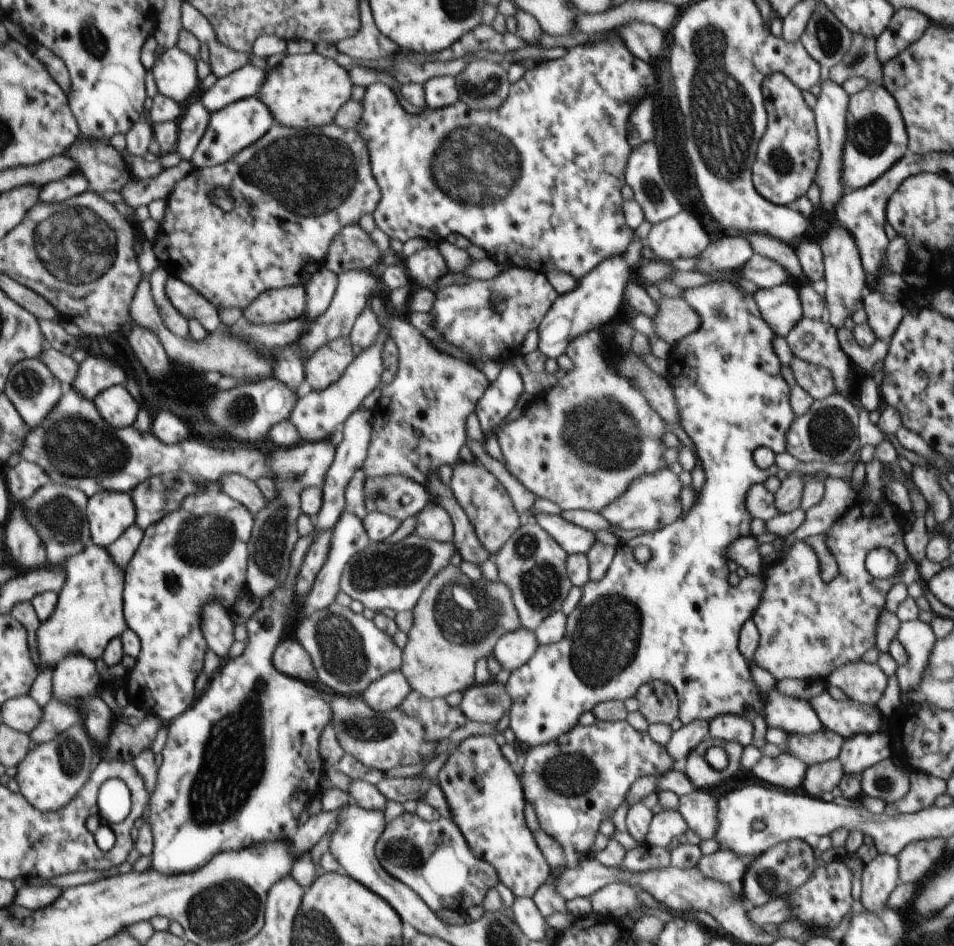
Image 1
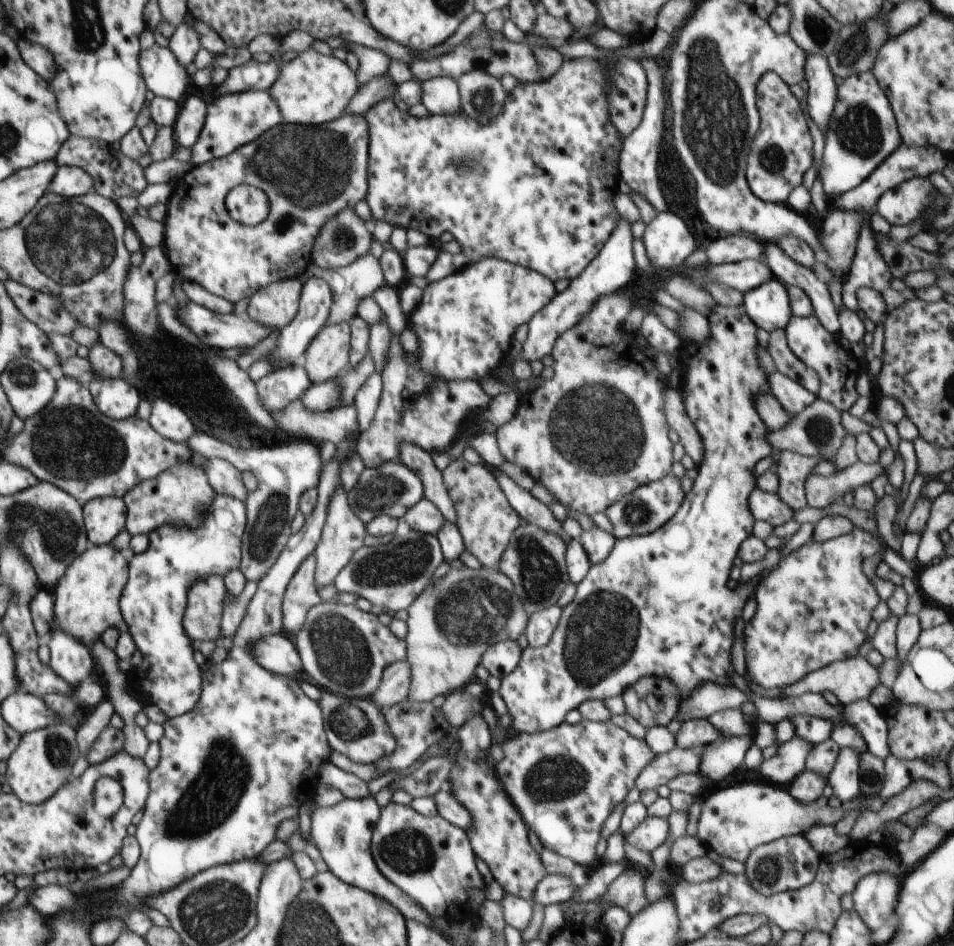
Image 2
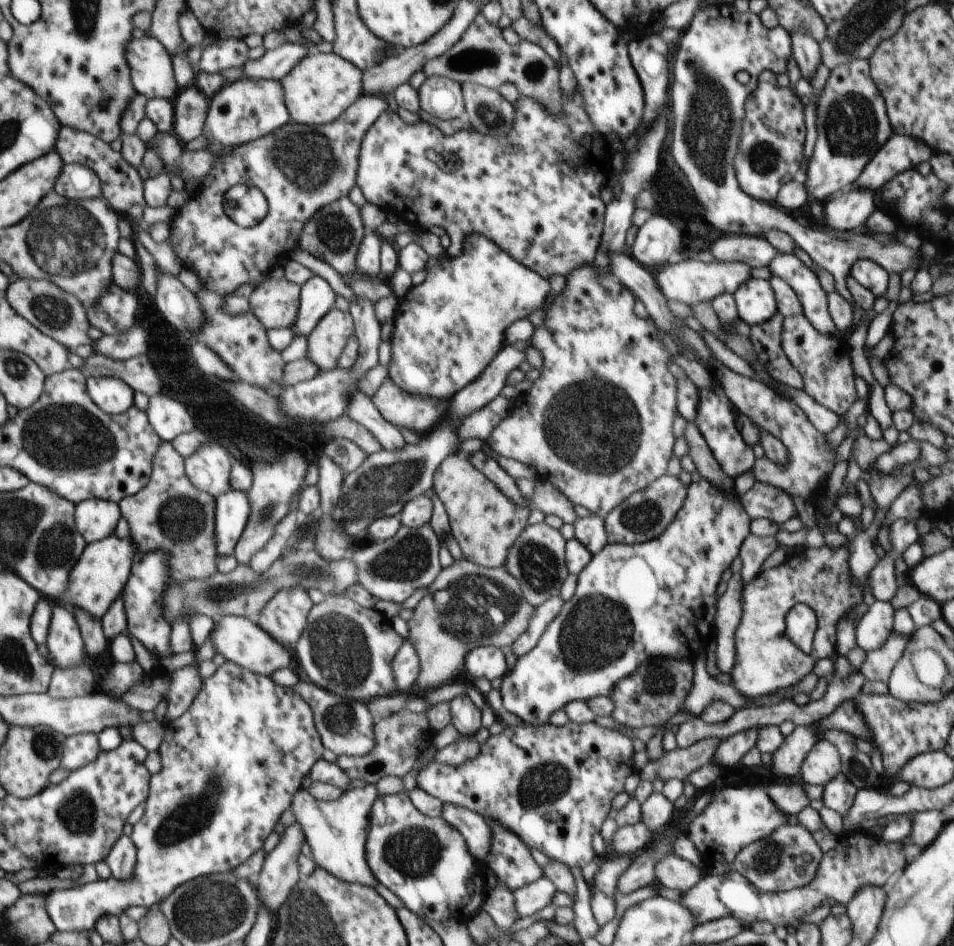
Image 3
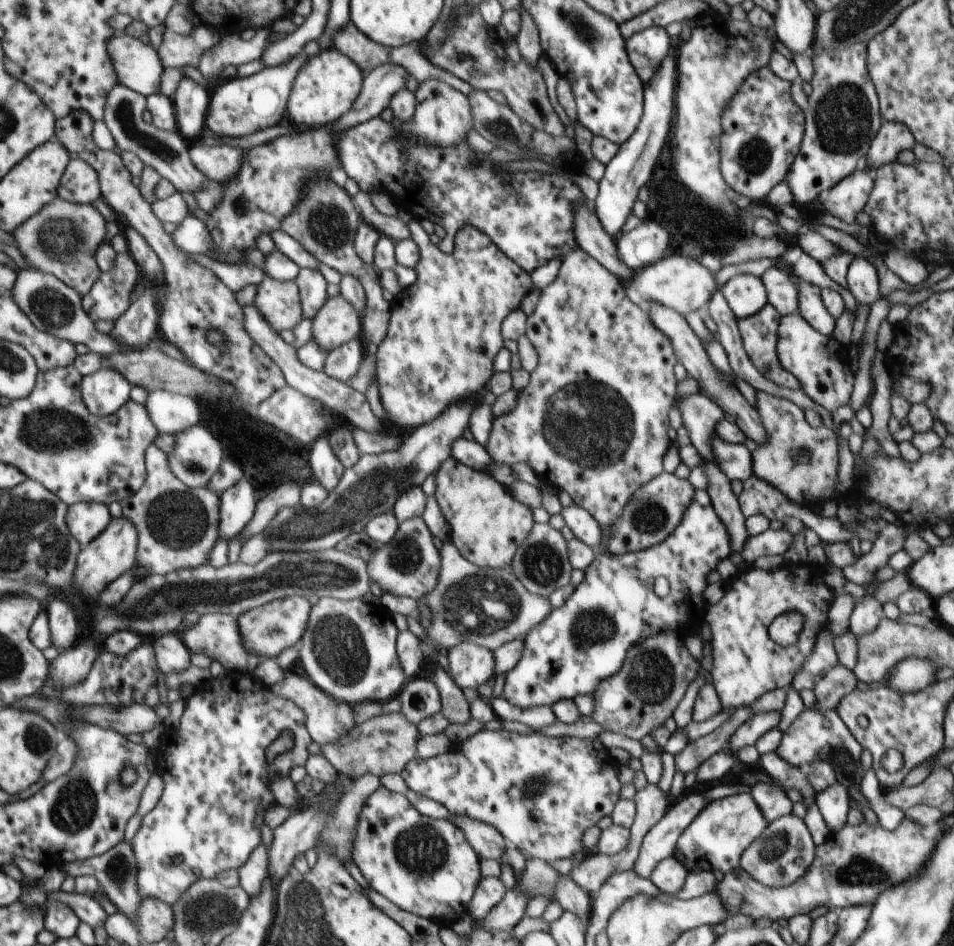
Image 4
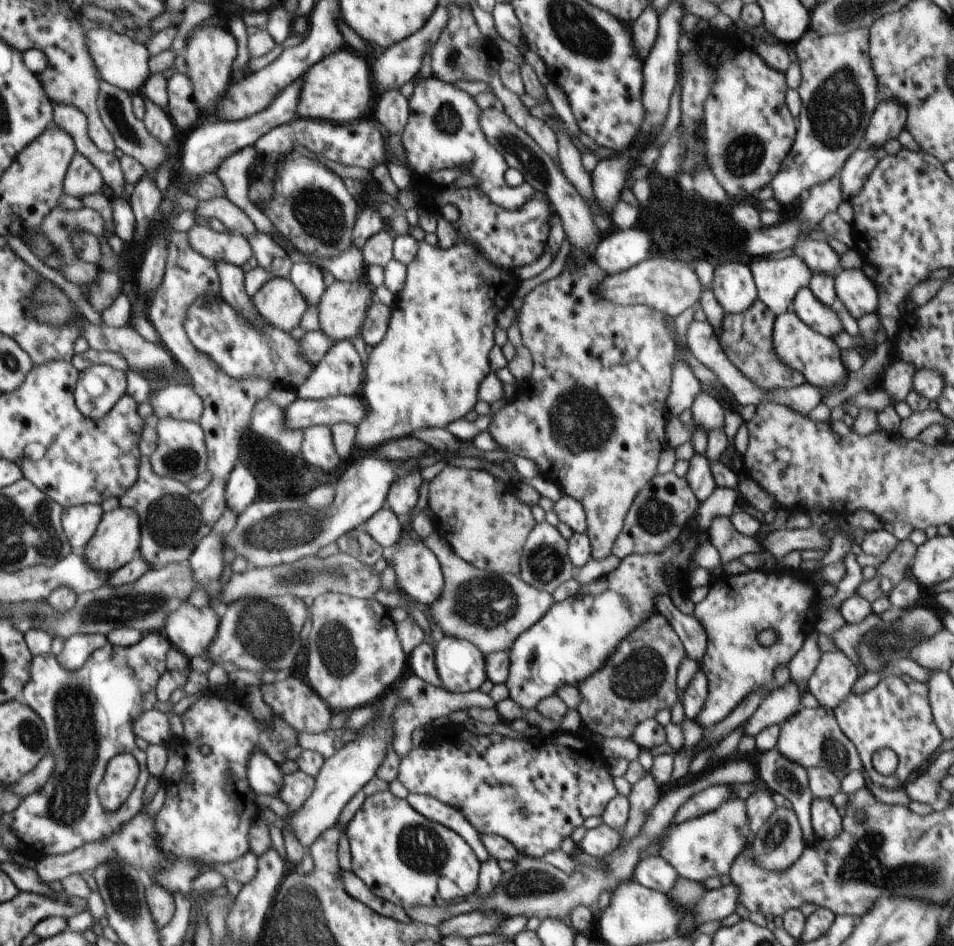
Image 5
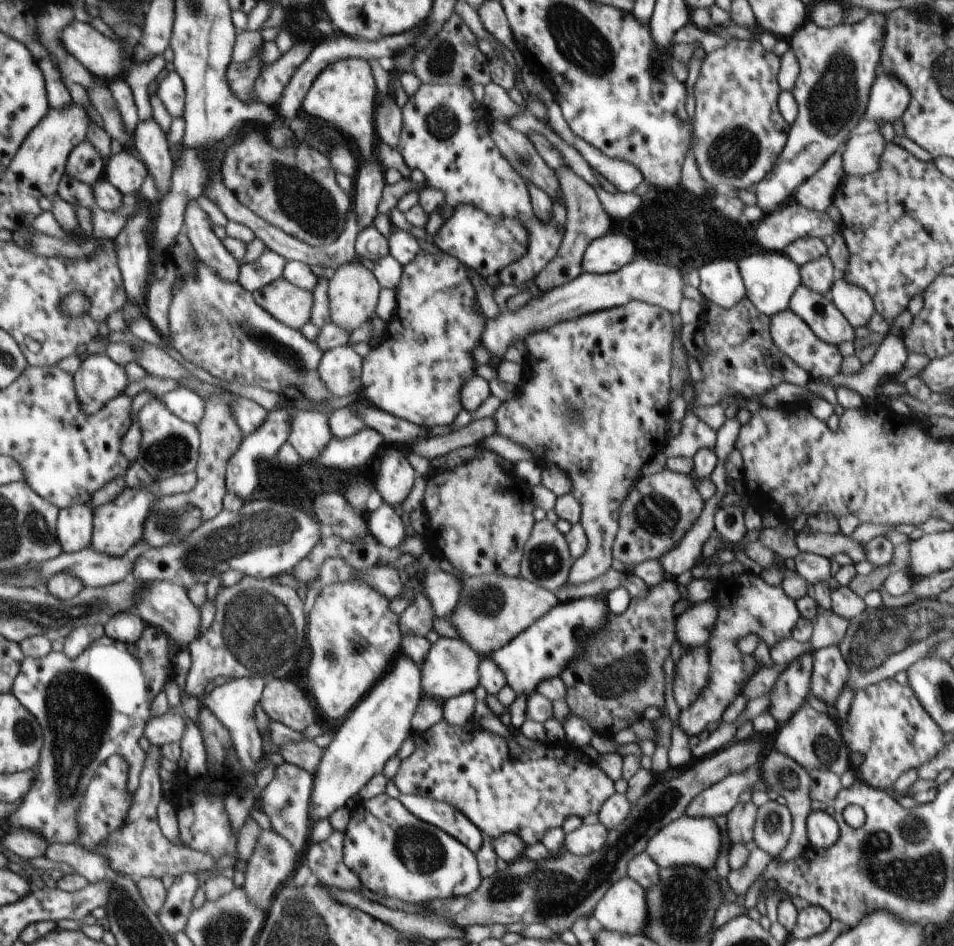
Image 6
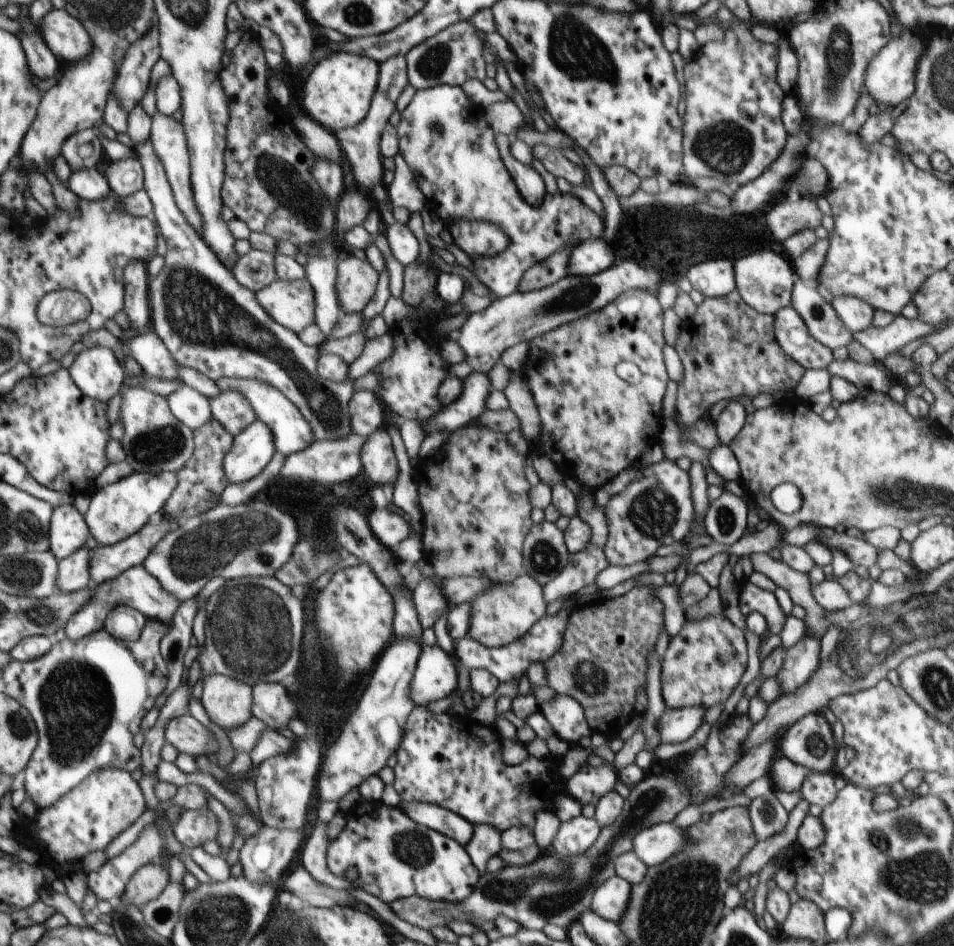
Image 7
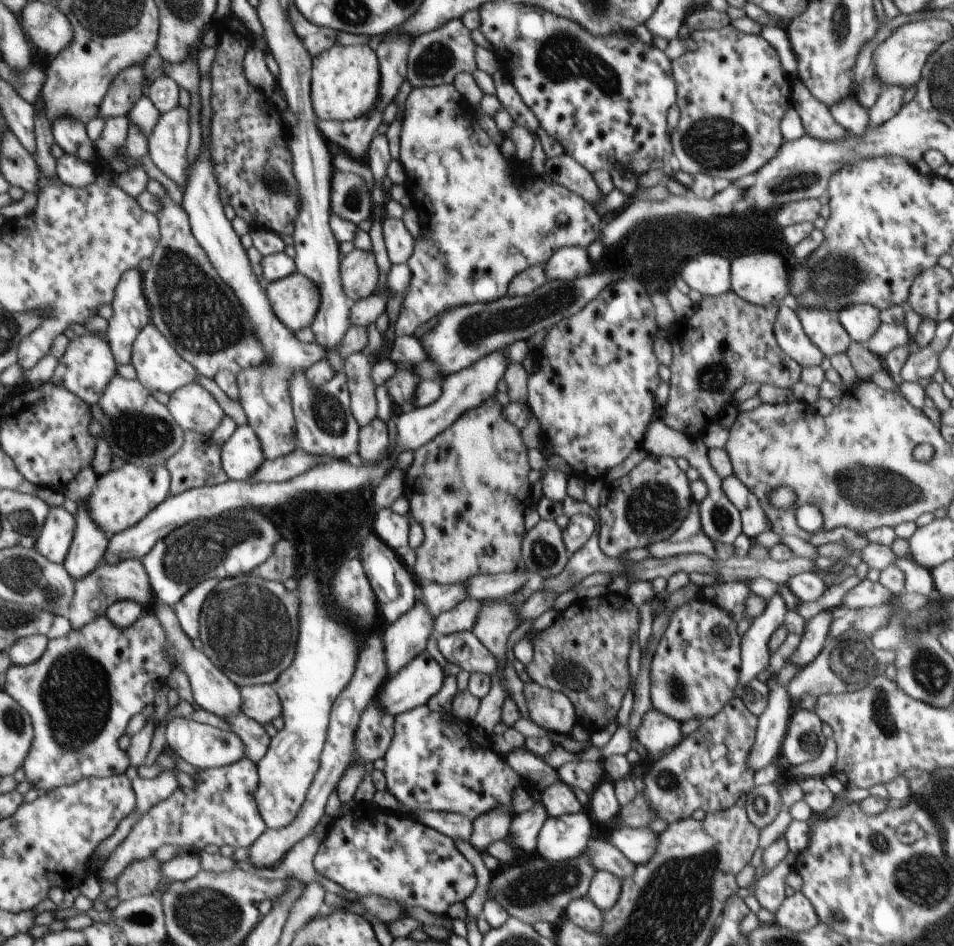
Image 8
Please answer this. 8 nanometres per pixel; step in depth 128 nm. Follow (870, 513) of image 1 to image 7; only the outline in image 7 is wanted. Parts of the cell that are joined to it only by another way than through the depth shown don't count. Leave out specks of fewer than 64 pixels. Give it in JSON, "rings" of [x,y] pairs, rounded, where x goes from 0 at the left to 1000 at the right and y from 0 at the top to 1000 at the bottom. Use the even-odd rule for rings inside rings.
{"rings":[[[784,611],[774,613],[773,617],[776,619],[774,629],[778,649],[783,652],[787,647],[792,646],[801,651],[804,655],[802,674],[809,670],[818,670],[826,651],[820,645],[813,629],[788,617]],[[737,746],[698,751],[689,766],[693,784],[711,785],[721,782],[736,767],[740,751]]]}

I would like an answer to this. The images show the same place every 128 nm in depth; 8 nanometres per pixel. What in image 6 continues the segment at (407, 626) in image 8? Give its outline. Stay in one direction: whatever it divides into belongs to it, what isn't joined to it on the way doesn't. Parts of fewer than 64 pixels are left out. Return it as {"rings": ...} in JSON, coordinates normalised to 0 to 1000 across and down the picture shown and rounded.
{"rings":[[[421,689],[410,700],[406,710],[375,745],[364,756],[348,784],[339,793],[339,799],[329,820],[325,869],[346,865],[354,854],[366,852],[375,845],[377,835],[394,818],[401,817],[407,803],[421,791],[432,775],[431,761],[443,738],[440,727],[441,705]]]}

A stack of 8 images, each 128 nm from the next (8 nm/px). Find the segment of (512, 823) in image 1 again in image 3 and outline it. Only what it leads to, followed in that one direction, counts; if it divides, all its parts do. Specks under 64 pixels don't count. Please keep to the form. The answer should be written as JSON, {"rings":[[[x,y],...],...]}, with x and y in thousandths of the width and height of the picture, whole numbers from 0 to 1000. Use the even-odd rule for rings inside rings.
{"rings":[[[488,734],[475,738],[471,743],[473,744],[473,764],[483,778],[496,779],[506,768],[504,751]],[[512,867],[515,873],[515,901],[508,911],[524,932],[537,943],[570,926],[556,897],[531,873]]]}

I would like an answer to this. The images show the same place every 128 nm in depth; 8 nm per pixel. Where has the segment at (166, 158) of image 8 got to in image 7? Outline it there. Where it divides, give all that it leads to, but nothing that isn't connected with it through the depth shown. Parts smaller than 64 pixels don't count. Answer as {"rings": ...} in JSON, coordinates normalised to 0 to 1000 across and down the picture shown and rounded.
{"rings":[[[165,118],[158,125],[158,141],[156,144],[166,167],[171,171],[175,187],[182,198],[183,212],[196,234],[204,241],[213,252],[213,233],[204,218],[202,201],[200,198],[200,178],[198,174],[198,161],[195,152],[196,146],[191,129],[186,129],[181,124]]]}

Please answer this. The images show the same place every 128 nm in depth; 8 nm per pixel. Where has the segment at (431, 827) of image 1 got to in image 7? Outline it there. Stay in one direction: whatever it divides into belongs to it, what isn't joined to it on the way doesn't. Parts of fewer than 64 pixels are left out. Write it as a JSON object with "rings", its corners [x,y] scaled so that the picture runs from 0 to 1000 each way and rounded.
{"rings":[[[379,846],[363,863],[363,873],[349,891],[344,892],[343,914],[348,924],[363,927],[361,922],[367,916],[375,919],[374,939],[395,947],[407,957],[414,951],[431,947],[445,951],[479,955],[495,945],[503,928],[491,900],[475,886],[461,882],[458,877],[434,869],[419,853],[407,853],[401,848]]]}

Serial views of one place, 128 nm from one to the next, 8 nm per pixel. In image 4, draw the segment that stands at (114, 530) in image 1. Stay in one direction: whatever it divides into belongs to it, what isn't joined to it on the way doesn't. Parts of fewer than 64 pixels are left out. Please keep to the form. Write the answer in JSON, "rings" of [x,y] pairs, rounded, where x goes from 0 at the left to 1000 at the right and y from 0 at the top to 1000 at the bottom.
{"rings":[[[83,531],[70,539],[70,555],[84,578],[100,571],[116,554],[116,540],[109,532]]]}

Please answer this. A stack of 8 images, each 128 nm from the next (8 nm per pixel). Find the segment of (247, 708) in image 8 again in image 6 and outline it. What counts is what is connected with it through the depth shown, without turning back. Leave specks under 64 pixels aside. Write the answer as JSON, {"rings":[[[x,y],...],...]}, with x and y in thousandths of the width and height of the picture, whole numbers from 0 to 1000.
{"rings":[[[300,717],[280,719],[270,744],[283,761],[298,765],[310,774],[321,772],[336,757],[334,752],[329,757],[327,748],[332,751],[332,747],[327,737]]]}

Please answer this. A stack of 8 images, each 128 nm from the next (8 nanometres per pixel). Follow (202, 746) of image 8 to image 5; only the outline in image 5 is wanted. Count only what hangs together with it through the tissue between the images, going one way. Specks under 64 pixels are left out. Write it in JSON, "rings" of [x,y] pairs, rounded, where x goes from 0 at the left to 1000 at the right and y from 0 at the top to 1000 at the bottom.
{"rings":[[[155,751],[154,754],[147,755],[147,759],[142,761],[142,776],[155,784],[156,788],[175,786],[179,779],[177,763],[178,757],[166,751]]]}

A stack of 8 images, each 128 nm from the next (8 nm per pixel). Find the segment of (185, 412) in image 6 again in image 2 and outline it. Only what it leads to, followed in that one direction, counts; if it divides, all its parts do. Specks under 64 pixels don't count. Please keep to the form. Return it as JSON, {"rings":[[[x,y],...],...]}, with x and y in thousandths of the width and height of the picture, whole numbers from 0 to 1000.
{"rings":[[[164,423],[158,427],[158,439],[155,445],[161,455],[182,467],[196,466],[205,457],[199,442],[189,431],[172,423]]]}

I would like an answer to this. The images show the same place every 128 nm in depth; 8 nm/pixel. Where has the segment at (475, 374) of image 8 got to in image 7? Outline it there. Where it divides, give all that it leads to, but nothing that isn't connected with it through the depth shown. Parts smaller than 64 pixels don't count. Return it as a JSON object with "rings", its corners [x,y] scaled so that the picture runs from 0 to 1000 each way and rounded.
{"rings":[[[496,393],[486,401],[485,415],[478,425],[468,428],[458,439],[440,448],[448,460],[464,453],[475,458],[478,453],[488,451],[509,433],[509,422],[515,413],[512,396]]]}

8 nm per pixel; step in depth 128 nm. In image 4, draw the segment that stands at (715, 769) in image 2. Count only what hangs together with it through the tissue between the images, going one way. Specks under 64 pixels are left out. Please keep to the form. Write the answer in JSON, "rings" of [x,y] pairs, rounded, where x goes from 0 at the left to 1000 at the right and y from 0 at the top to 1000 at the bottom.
{"rings":[[[806,753],[798,755],[788,755],[788,757],[779,763],[764,780],[763,793],[770,798],[780,790],[790,788],[791,784],[808,770],[814,767],[818,763],[818,753]]]}

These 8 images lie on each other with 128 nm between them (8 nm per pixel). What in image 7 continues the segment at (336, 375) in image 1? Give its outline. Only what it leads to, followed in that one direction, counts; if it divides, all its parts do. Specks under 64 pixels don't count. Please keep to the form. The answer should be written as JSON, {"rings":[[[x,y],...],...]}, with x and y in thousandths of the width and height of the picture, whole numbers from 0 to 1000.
{"rings":[[[366,266],[354,271],[351,303],[358,331],[379,331],[392,313],[396,291],[385,275]]]}

